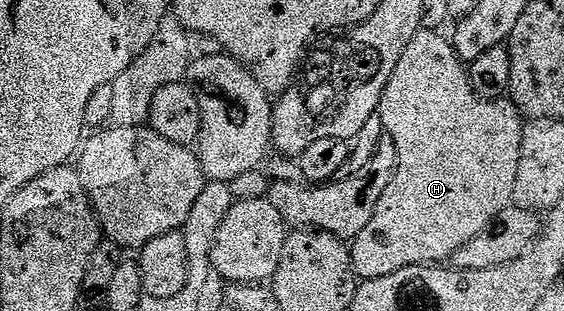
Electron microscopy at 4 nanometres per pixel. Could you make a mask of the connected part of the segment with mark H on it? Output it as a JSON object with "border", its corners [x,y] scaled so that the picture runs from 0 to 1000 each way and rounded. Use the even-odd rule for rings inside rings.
{"border":[[[750,96],[741,103],[738,122],[730,122],[730,135],[723,135],[723,161],[716,161],[716,174],[709,174],[709,199],[702,199],[702,225],[695,225],[695,251],[688,251],[677,293],[668,367],[677,383],[683,434],[691,437],[695,457],[702,457],[706,531],[699,550],[695,585],[688,585],[688,611],[681,611],[681,624],[660,688],[660,714],[652,714],[652,727],[645,727],[645,740],[638,740],[635,762],[619,788],[621,842],[628,855],[629,891],[637,904],[681,894],[702,868],[722,862],[732,849],[775,852],[778,842],[796,839],[805,810],[816,804],[816,791],[823,791],[823,778],[830,778],[851,749],[863,743],[876,717],[878,701],[894,672],[906,666],[915,611],[915,547],[922,534],[929,376],[920,360],[918,344],[902,318],[860,322],[842,302],[837,289],[828,209],[812,183],[812,164],[805,154],[803,138],[793,119],[789,129],[784,113],[782,100],[759,103]]]}

